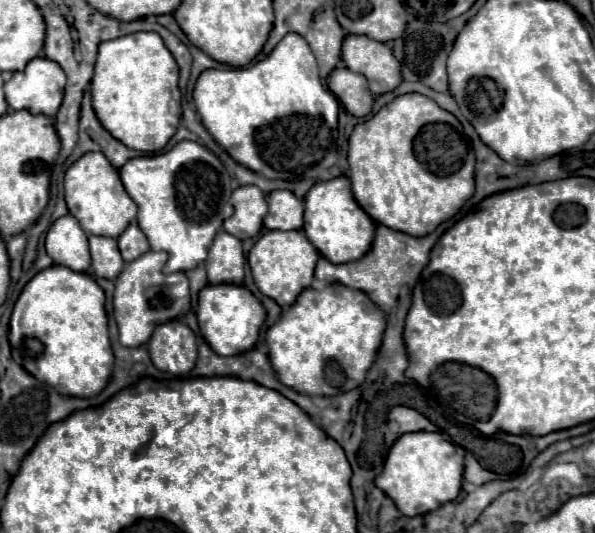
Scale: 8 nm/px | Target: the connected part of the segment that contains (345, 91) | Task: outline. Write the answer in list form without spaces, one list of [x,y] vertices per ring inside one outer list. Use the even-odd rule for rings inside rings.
[[[335,68],[327,78],[329,90],[341,100],[345,110],[357,118],[369,116],[373,96],[367,88],[367,78],[351,72],[349,68]]]

